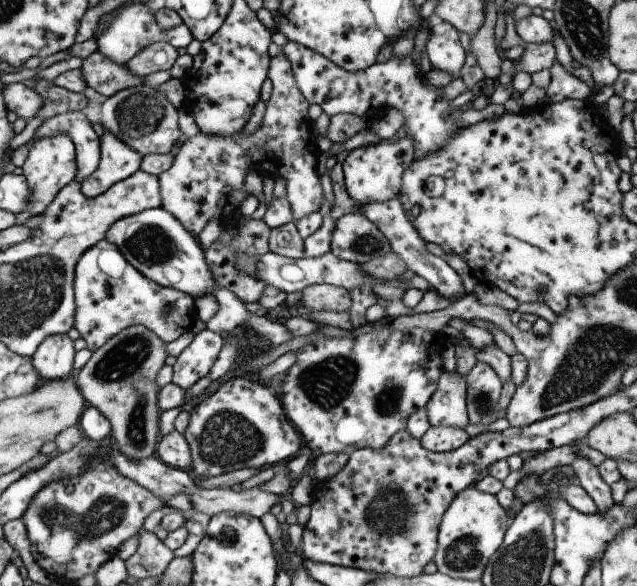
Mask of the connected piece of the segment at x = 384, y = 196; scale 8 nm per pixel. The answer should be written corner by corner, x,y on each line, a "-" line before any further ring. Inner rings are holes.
404,138
381,140
350,150
343,162
346,191
353,201
360,205
388,201
400,193
402,175
414,160
414,141

